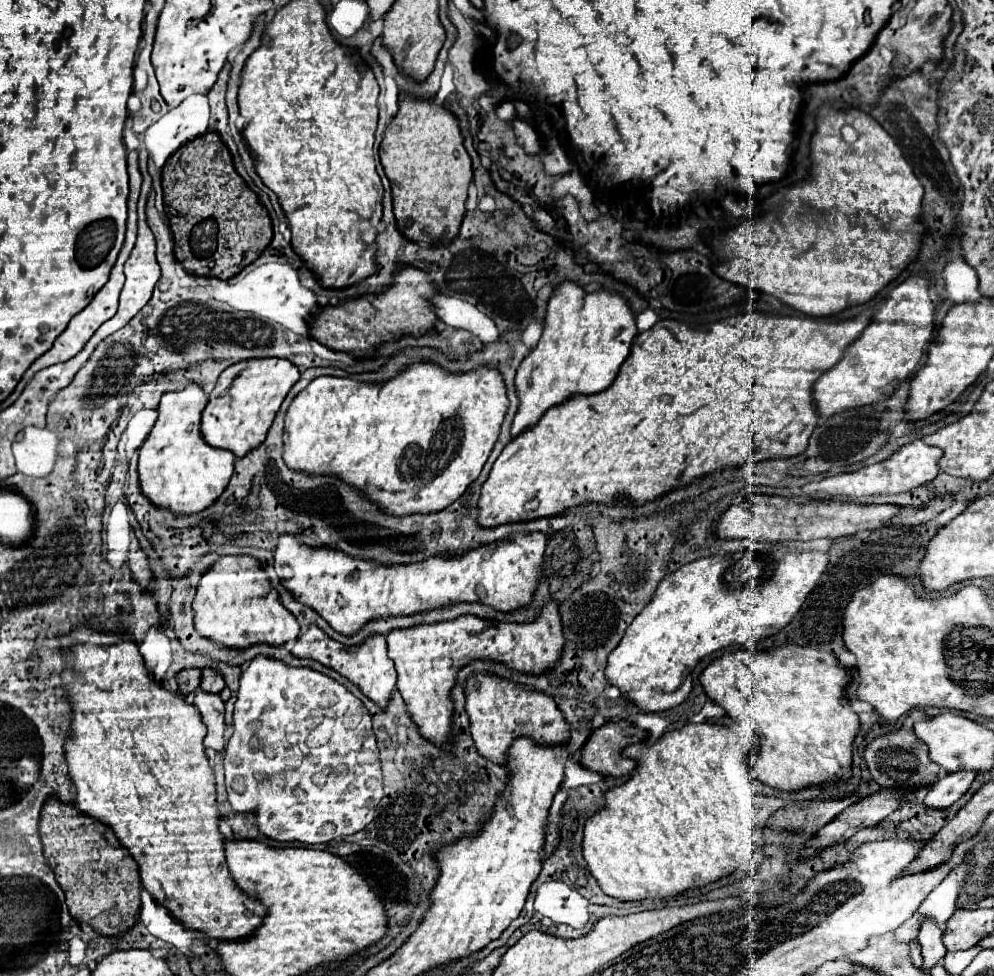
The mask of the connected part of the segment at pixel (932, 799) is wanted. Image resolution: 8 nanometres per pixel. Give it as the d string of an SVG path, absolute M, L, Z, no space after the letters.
M972 770L950 772L948 776L936 780L930 786L930 790L924 798L924 804L932 806L932 808L938 808L938 810L950 808L970 788L974 778L976 778L976 772L972 772Z

